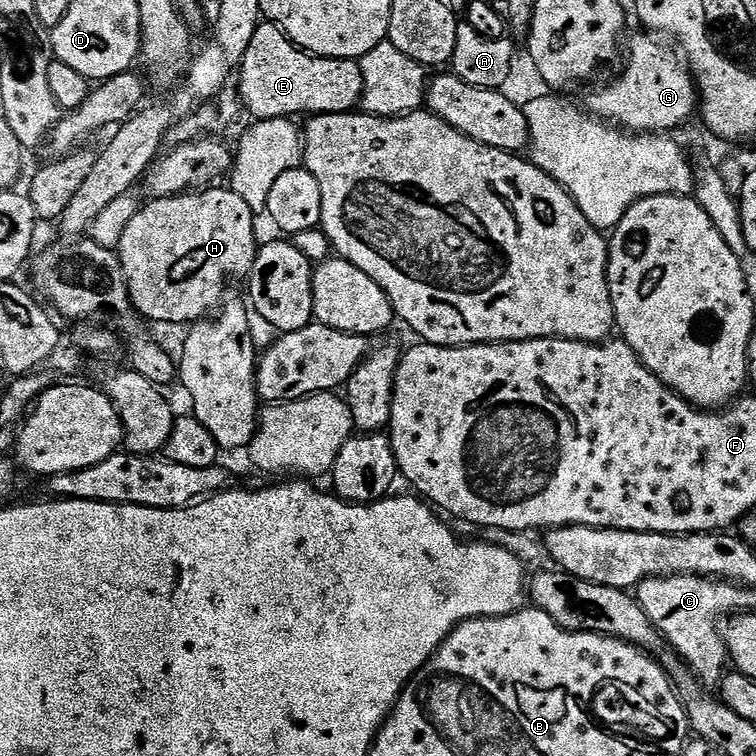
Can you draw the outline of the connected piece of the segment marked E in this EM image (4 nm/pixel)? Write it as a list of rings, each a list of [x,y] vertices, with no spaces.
[[[261,22],[258,30],[254,30],[254,38],[250,38],[250,46],[246,46],[246,54],[244,61],[240,64],[238,69],[238,80],[240,76],[240,100],[253,112],[253,117],[256,120],[269,120],[270,118],[278,118],[279,116],[285,118],[300,118],[303,112],[307,114],[319,114],[322,112],[351,112],[364,99],[364,79],[362,78],[362,70],[359,63],[354,60],[335,60],[334,58],[326,58],[325,56],[313,56],[312,53],[304,51],[298,45],[293,44],[288,39],[288,35],[282,31],[277,24],[271,22]]]

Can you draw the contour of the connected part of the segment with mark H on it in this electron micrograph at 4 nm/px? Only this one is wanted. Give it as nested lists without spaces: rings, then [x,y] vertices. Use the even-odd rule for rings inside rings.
[[[208,186],[203,190],[192,190],[187,194],[167,196],[161,200],[149,199],[141,207],[140,211],[134,214],[134,218],[130,219],[130,224],[126,226],[125,233],[122,234],[118,247],[120,265],[124,271],[124,280],[128,284],[128,297],[132,301],[132,307],[137,313],[140,311],[146,319],[161,320],[164,324],[185,323],[184,325],[187,325],[189,322],[205,319],[225,299],[226,293],[224,293],[224,287],[228,284],[228,276],[240,276],[240,278],[244,278],[251,272],[252,263],[258,251],[258,239],[256,240],[257,213],[252,212],[250,206],[246,206],[246,202],[242,202],[242,198],[238,198],[238,194],[232,192],[231,187],[216,187],[220,186]]]

